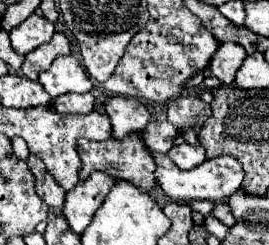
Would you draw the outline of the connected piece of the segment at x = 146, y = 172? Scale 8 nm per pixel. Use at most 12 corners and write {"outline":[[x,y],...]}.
{"outline":[[142,132],[80,138],[80,178],[94,170],[150,192],[156,162]]}

